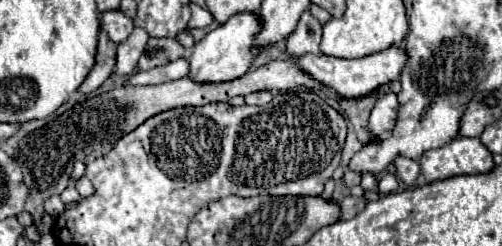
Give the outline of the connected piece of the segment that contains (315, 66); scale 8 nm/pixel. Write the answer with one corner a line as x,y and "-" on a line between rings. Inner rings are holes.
389,46
383,52
377,52
377,54
371,54
365,58
357,58
357,60
343,60
343,58
333,58
333,56
325,56
325,54
317,54
317,56
309,54
303,58
297,58
297,64
303,72
313,76
321,84
333,88
343,98
361,98
361,96
369,96
375,88
379,88
383,84
399,80
407,60
409,60
409,54
405,48

